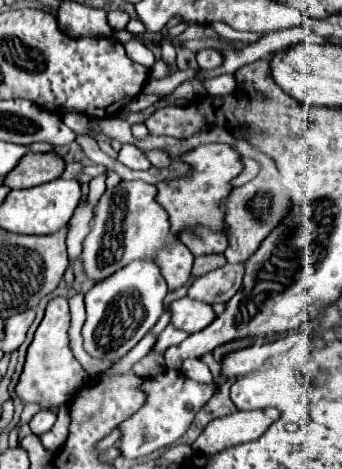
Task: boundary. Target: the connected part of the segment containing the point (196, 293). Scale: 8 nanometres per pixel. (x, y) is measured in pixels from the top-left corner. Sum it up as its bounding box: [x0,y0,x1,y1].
[189,264,245,304]

